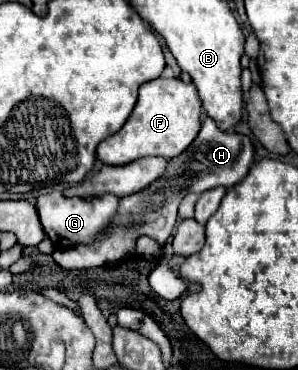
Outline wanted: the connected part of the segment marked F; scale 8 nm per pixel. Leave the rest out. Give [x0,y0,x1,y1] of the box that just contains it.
[98,78,202,166]

